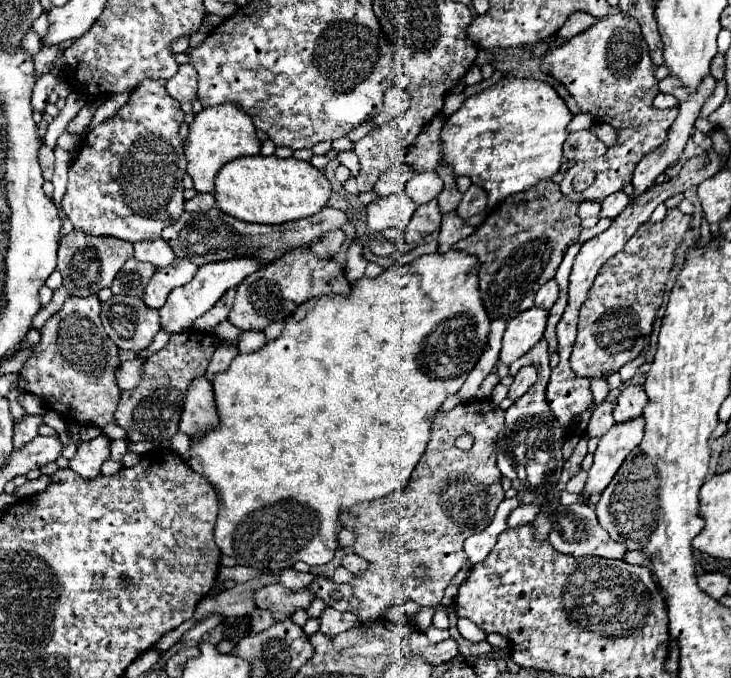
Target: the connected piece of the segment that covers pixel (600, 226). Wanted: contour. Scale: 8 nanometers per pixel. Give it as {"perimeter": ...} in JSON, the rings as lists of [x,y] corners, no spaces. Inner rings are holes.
{"perimeter":[[[603,218],[597,222],[597,226],[593,226],[593,228],[583,229],[579,235],[579,240],[581,242],[587,242],[589,238],[593,238],[593,236],[597,236],[597,234],[601,234],[603,230],[607,230],[609,228],[609,224],[603,224]]]}

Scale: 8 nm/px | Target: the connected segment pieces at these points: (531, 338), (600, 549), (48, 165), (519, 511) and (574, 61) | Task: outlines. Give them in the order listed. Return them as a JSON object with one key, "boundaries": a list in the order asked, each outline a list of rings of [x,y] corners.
{"boundaries":[[[[529,308],[527,312],[515,316],[507,322],[507,330],[503,334],[503,348],[499,354],[499,362],[511,366],[517,358],[521,358],[545,332],[547,310]]],[[[561,506],[553,512],[547,512],[551,520],[551,532],[549,532],[549,544],[571,556],[601,556],[601,558],[623,558],[625,548],[617,542],[613,542],[607,532],[599,526],[595,510],[589,506]]],[[[41,140],[39,164],[41,164],[41,170],[43,170],[43,178],[45,178],[45,180],[51,180],[51,176],[53,176],[53,162],[55,162],[53,148],[49,148],[49,146],[45,144],[45,140]]],[[[531,504],[515,508],[515,510],[509,514],[509,518],[507,518],[507,528],[517,528],[519,524],[529,524],[529,522],[533,522],[533,518],[537,516],[537,512],[539,512],[539,508],[537,508],[537,506],[531,506]]],[[[625,12],[599,20],[589,30],[567,40],[563,46],[553,48],[545,56],[541,70],[565,84],[583,112],[593,114],[597,122],[607,122],[619,132],[617,146],[609,148],[605,156],[597,158],[597,178],[587,190],[575,192],[571,180],[583,168],[583,164],[573,166],[567,172],[565,180],[559,184],[561,192],[569,200],[603,202],[609,194],[621,190],[631,182],[639,160],[665,142],[667,132],[677,116],[677,108],[659,110],[653,106],[653,98],[659,92],[655,80],[655,64],[649,58],[649,50],[641,36],[639,24]]]]}

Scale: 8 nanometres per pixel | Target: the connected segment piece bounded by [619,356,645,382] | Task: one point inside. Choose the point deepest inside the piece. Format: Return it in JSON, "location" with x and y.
{"location":[628,371]}

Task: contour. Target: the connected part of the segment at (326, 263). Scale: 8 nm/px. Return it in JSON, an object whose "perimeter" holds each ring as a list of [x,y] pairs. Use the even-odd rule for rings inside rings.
{"perimeter":[[[297,248],[295,252],[289,252],[283,258],[253,272],[239,284],[235,304],[229,314],[229,322],[241,330],[263,330],[271,322],[293,314],[297,306],[303,304],[305,300],[333,292],[349,292],[349,282],[343,274],[343,268],[339,268],[335,260],[317,260],[311,254],[311,250]]]}

